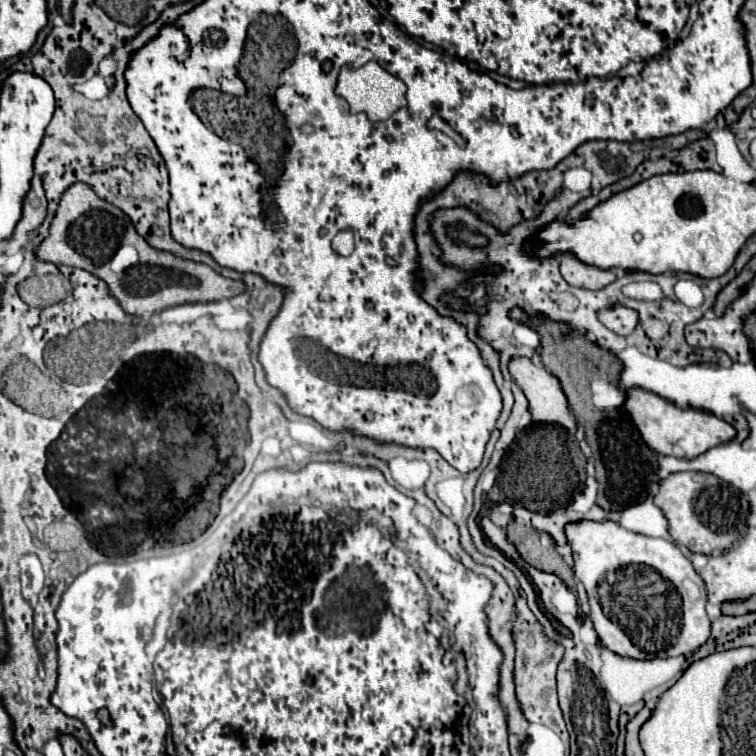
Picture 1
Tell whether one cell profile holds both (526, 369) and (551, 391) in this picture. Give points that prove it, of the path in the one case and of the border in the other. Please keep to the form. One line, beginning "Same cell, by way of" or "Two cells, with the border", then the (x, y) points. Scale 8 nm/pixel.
Same cell, by way of (534, 386)

